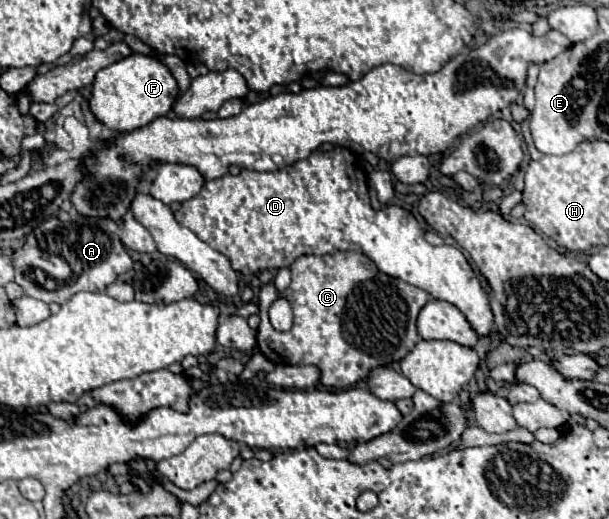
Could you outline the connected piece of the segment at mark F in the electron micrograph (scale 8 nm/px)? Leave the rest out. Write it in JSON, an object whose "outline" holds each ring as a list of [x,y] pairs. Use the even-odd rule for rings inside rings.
{"outline":[[[133,53],[97,72],[93,80],[89,108],[103,126],[117,134],[125,134],[147,126],[155,118],[167,116],[173,108],[177,94],[177,82],[167,66],[151,56]]]}

